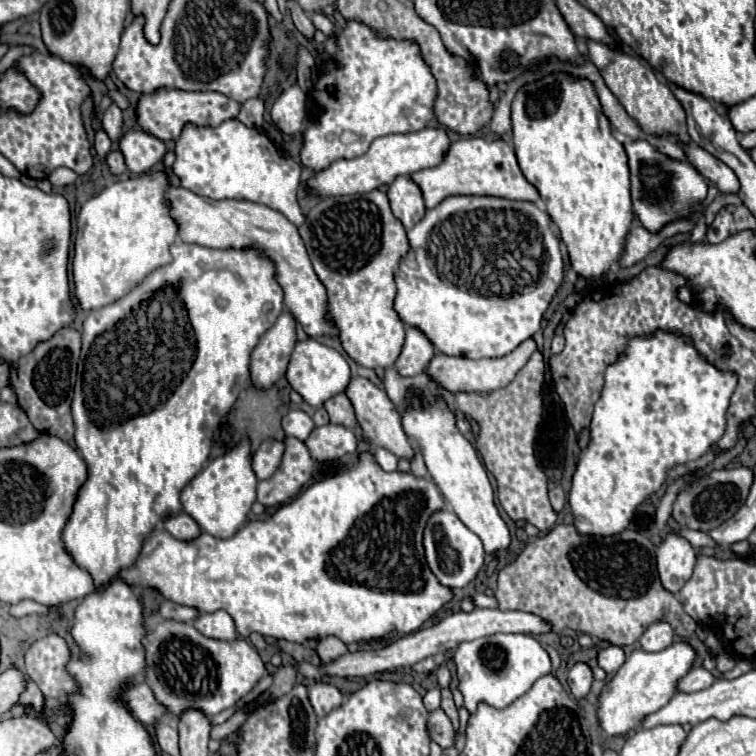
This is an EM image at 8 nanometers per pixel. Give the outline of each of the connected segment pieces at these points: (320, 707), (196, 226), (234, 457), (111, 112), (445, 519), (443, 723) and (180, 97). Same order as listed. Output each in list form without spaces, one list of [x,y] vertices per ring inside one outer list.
[[[314,683],[308,689],[308,695],[310,695],[310,703],[318,717],[322,717],[322,715],[326,715],[326,711],[332,711],[334,707],[342,705],[342,699],[344,699],[344,697],[340,697],[342,693],[338,691],[338,687],[334,687],[330,683]]]
[[[168,185],[164,191],[164,199],[170,209],[170,217],[176,221],[178,237],[184,243],[202,243],[206,247],[226,249],[226,247],[258,247],[270,257],[276,265],[276,279],[284,289],[284,305],[296,317],[296,321],[304,327],[310,337],[338,337],[338,329],[328,317],[328,295],[326,287],[318,279],[312,269],[310,257],[306,253],[306,245],[298,233],[298,227],[292,225],[280,211],[274,211],[266,205],[250,203],[250,201],[234,201],[224,199],[216,201],[210,197],[200,197],[188,189]]]
[[[242,439],[236,447],[226,451],[222,457],[212,459],[182,491],[180,501],[186,513],[202,527],[202,531],[214,537],[232,537],[246,521],[256,501],[256,475],[252,469],[250,439]]]
[[[112,103],[106,113],[104,113],[104,119],[102,119],[102,129],[106,131],[106,135],[112,139],[112,141],[118,141],[120,135],[122,135],[122,125],[124,125],[124,115],[120,111],[120,107],[116,103]]]
[[[442,509],[430,515],[424,527],[424,553],[426,563],[430,571],[436,575],[436,579],[450,589],[462,589],[470,581],[474,581],[476,573],[484,565],[484,547],[476,533],[472,533],[454,511]]]
[[[436,709],[428,717],[428,733],[430,739],[436,741],[440,747],[452,747],[454,745],[454,729],[448,719],[448,715],[442,709]]]
[[[156,91],[154,95],[142,95],[138,101],[138,123],[144,131],[152,133],[162,141],[178,139],[178,131],[182,131],[182,123],[222,123],[226,119],[234,119],[240,113],[240,103],[228,99],[222,93],[212,91]]]

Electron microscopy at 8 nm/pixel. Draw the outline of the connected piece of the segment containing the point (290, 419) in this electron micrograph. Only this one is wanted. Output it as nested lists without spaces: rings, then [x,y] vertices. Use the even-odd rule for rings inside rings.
[[[292,409],[282,419],[282,429],[286,435],[292,435],[292,437],[298,437],[304,441],[304,439],[308,439],[310,431],[314,429],[314,421],[302,409]]]

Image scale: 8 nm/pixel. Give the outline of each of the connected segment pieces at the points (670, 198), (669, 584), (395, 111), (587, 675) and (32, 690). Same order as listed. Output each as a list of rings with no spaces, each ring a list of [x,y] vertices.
[[[646,141],[626,143],[624,149],[628,153],[634,213],[648,231],[658,231],[662,223],[670,223],[670,219],[680,219],[702,209],[708,187],[704,177],[690,163],[666,159],[666,155],[658,153]]]
[[[668,533],[656,551],[656,563],[662,585],[670,593],[678,593],[694,571],[696,551],[684,537]]]
[[[346,19],[346,27],[344,29],[338,29],[336,35],[326,35],[326,41],[320,45],[318,49],[318,55],[316,59],[322,63],[322,75],[318,75],[318,79],[314,81],[314,87],[312,87],[312,99],[318,101],[318,107],[322,109],[318,119],[310,121],[304,125],[304,137],[302,137],[302,149],[300,149],[300,163],[312,171],[324,171],[328,169],[334,161],[338,159],[354,159],[354,157],[360,157],[368,151],[370,143],[378,137],[384,137],[384,135],[392,135],[392,133],[406,133],[406,131],[420,131],[424,129],[432,119],[434,119],[434,99],[436,99],[436,79],[428,67],[428,63],[424,61],[422,57],[422,51],[418,47],[416,41],[410,41],[410,39],[392,39],[392,37],[380,37],[378,31],[374,31],[372,27],[368,27],[366,23],[360,23],[360,21],[354,21],[354,19]]]
[[[576,663],[570,671],[568,671],[568,685],[570,685],[570,691],[576,699],[582,699],[586,697],[586,693],[590,691],[590,685],[594,681],[594,675],[592,675],[592,669],[586,665],[586,663]]]
[[[30,681],[30,683],[28,683],[26,691],[22,693],[20,703],[22,703],[22,705],[30,705],[36,713],[44,709],[44,695],[38,691],[38,685],[36,685],[34,681]]]

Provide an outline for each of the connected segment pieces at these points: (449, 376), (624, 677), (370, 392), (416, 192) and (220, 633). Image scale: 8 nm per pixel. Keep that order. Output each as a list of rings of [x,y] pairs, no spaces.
[[[530,337],[524,343],[520,343],[512,353],[498,357],[498,359],[468,359],[468,357],[450,357],[450,355],[442,355],[438,353],[428,367],[428,373],[446,389],[450,389],[452,393],[458,391],[476,391],[476,393],[490,393],[494,389],[506,387],[514,381],[516,373],[528,363],[530,355],[536,351],[536,341]]]
[[[676,641],[670,647],[648,653],[644,649],[634,649],[618,673],[606,683],[600,697],[600,727],[608,735],[626,735],[642,721],[642,715],[650,715],[664,707],[672,695],[678,691],[678,681],[692,669],[696,651],[688,641]]]
[[[354,377],[350,381],[350,387],[346,389],[346,395],[350,397],[354,409],[356,409],[356,419],[358,419],[358,425],[364,429],[364,435],[370,439],[372,445],[376,447],[384,447],[388,451],[392,451],[396,457],[404,457],[408,461],[414,459],[414,449],[412,445],[408,443],[408,437],[402,429],[402,423],[400,423],[400,415],[394,407],[394,403],[388,399],[386,391],[382,391],[380,387],[376,387],[374,383],[370,383],[368,379],[364,377]]]
[[[400,175],[390,183],[388,199],[392,205],[392,213],[402,221],[406,229],[414,227],[426,213],[420,187],[406,175]]]
[[[214,611],[214,613],[200,613],[200,617],[192,623],[202,635],[210,639],[222,639],[222,641],[234,641],[238,637],[232,617],[226,611]]]

